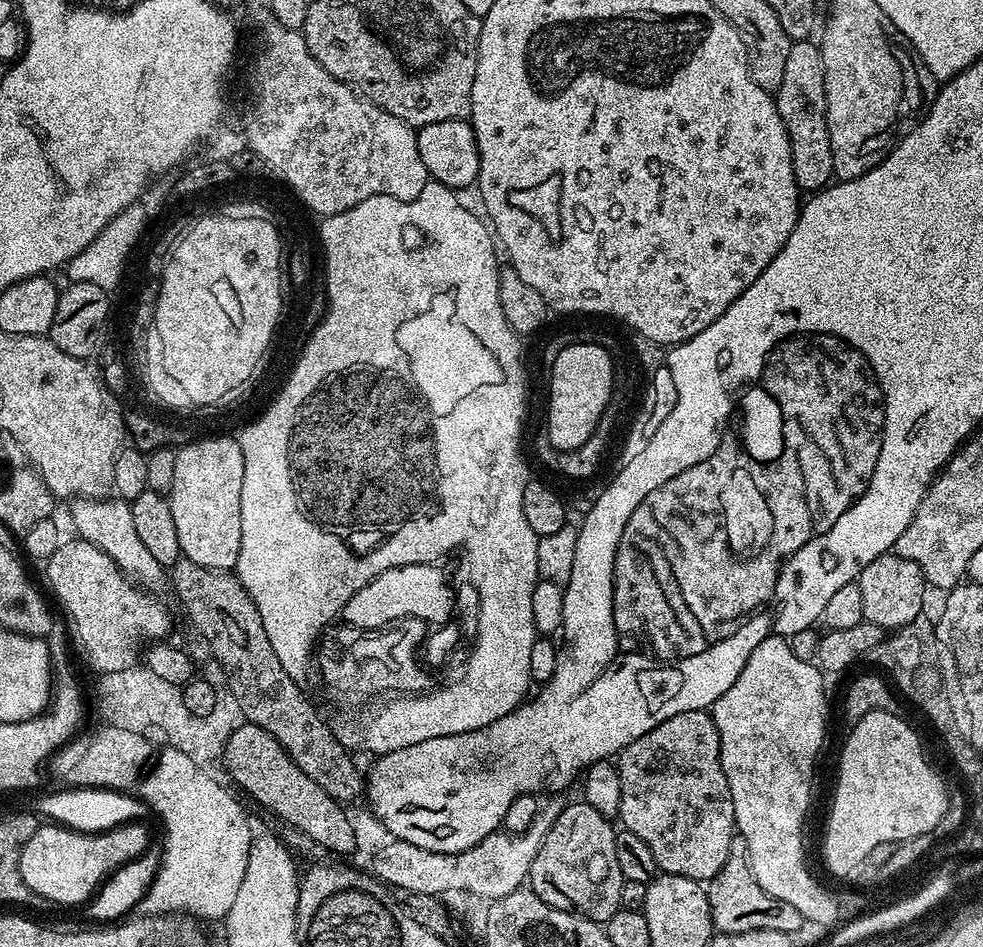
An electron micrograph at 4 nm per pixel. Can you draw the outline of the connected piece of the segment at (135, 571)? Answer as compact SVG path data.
M78 498L71 503L70 516L81 539L98 546L123 570L124 574L145 591L159 592L168 584L165 565L155 561L135 531L131 505L119 498Z

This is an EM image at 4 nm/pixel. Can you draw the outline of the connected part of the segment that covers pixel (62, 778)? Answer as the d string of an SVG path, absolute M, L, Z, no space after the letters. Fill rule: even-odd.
M113 724L99 727L94 729L93 732L86 733L87 731L85 731L83 734L77 735L51 755L50 769L52 768L53 778L60 783L57 785L63 786L65 789L101 788L128 790L132 783L133 787L141 779L142 773L149 767L150 761L154 756L152 743L146 738L142 738L142 734L133 734L130 730L122 730Z

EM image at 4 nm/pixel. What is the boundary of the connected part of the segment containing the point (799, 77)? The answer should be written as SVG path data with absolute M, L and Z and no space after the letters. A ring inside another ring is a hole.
M811 39L798 40L790 46L790 54L786 58L786 71L782 74L782 86L774 93L776 109L782 118L782 122L788 131L788 137L792 145L792 165L794 166L794 178L801 190L808 194L815 194L821 188L827 188L833 179L832 151L830 150L830 138L828 137L828 103L826 102L826 78L822 66L822 54L819 43Z

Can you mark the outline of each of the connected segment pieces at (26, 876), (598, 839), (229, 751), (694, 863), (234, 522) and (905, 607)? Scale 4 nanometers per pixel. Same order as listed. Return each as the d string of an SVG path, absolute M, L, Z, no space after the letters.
M131 822L97 833L73 831L65 826L40 826L30 842L26 842L20 855L22 878L41 901L83 905L100 888L105 878L119 866L143 855L149 847L148 832L142 825Z
M583 802L565 803L558 818L555 818L554 824L550 826L533 865L530 866L527 883L532 892L538 894L542 902L558 910L574 912L577 916L585 916L587 920L597 922L606 922L610 919L621 908L620 899L625 881L622 870L618 866L618 854L614 850L617 829L612 828L612 824L613 821L598 810L594 810L594 806Z
M244 722L237 725L228 735L227 745L224 747L223 761L226 762L226 768L231 778L256 802L262 807L270 810L279 821L292 825L298 830L302 830L308 837L327 849L330 854L342 854L344 856L352 853L357 844L356 832L354 826L346 814L347 809L330 798L322 786L311 781L298 766L294 765L289 755L282 750L281 744L273 735L266 733L261 727Z
M703 708L686 710L682 714L674 714L674 718L666 718L666 722L654 726L654 730L642 734L642 738L630 742L630 746L624 748L618 757L618 767L620 769L620 781L622 782L622 806L620 807L618 820L619 823L624 823L621 824L623 831L638 834L638 838L642 838L642 842L646 842L646 846L650 846L650 851L654 854L656 867L661 873L701 882L712 880L714 874L718 874L718 870L722 870L722 866L726 866L726 858L730 854L730 842L738 833L736 831L736 819L734 818L734 802L730 798L730 786L726 782L726 774L722 770L720 739L718 738L718 730L712 721L711 711Z
M212 436L209 440L196 440L183 445L174 462L174 486L168 496L168 505L174 514L174 526L178 530L178 542L183 559L198 566L227 572L235 569L242 546L242 474L244 459L239 439L228 436Z
M895 554L874 558L870 566L863 568L858 577L862 590L862 610L869 624L877 624L885 630L895 630L914 622L924 611L926 581L922 570L914 562Z

